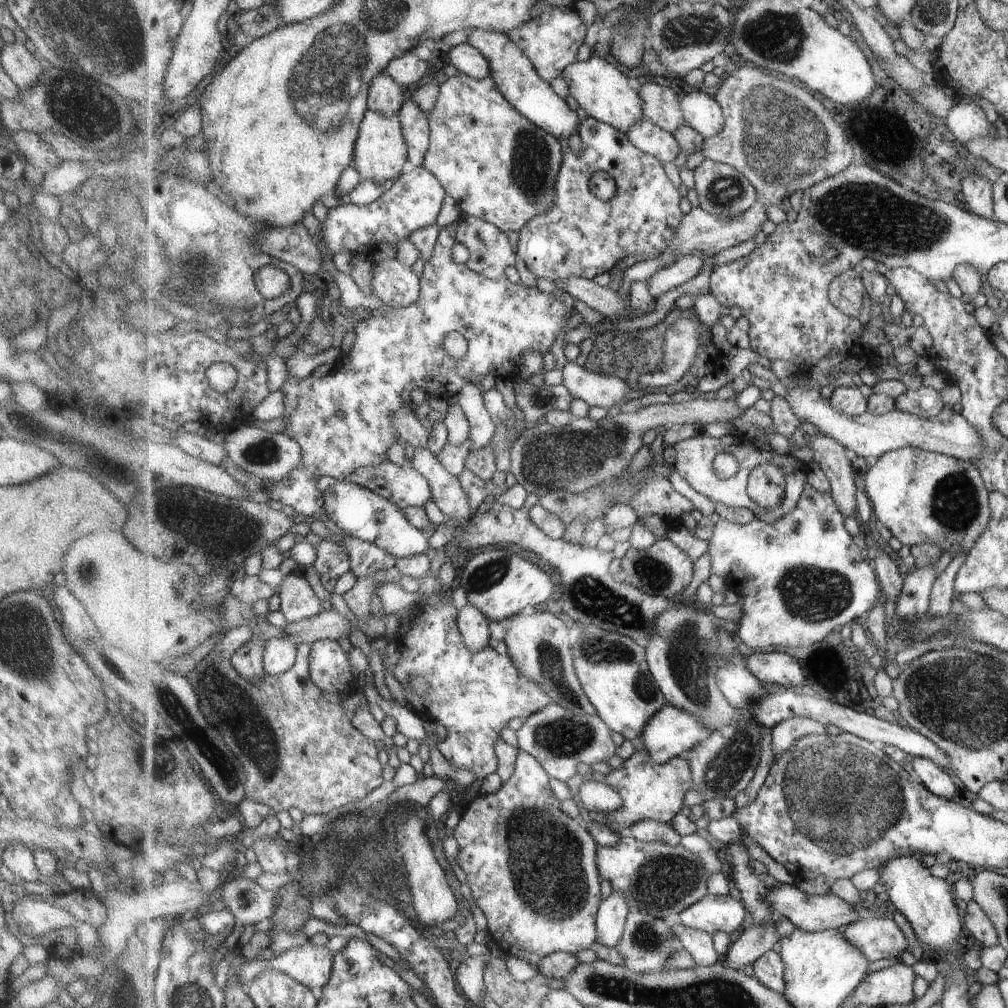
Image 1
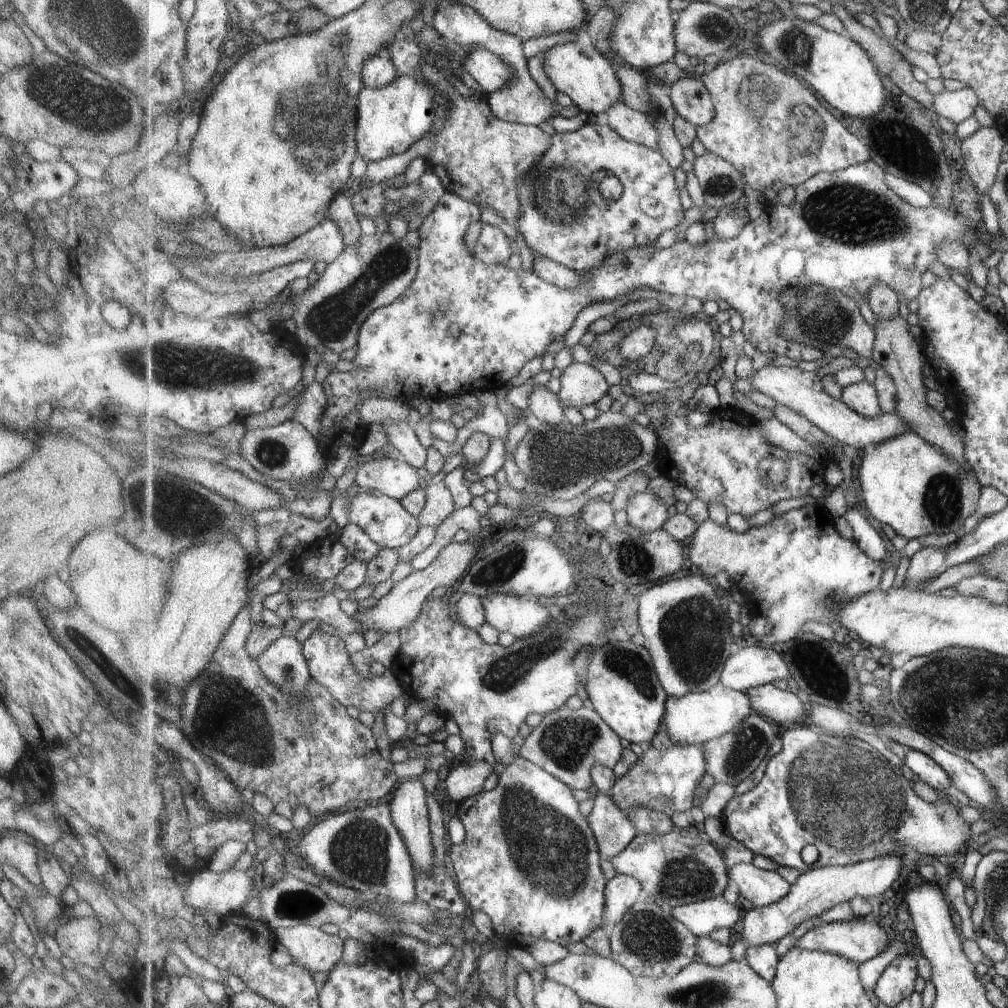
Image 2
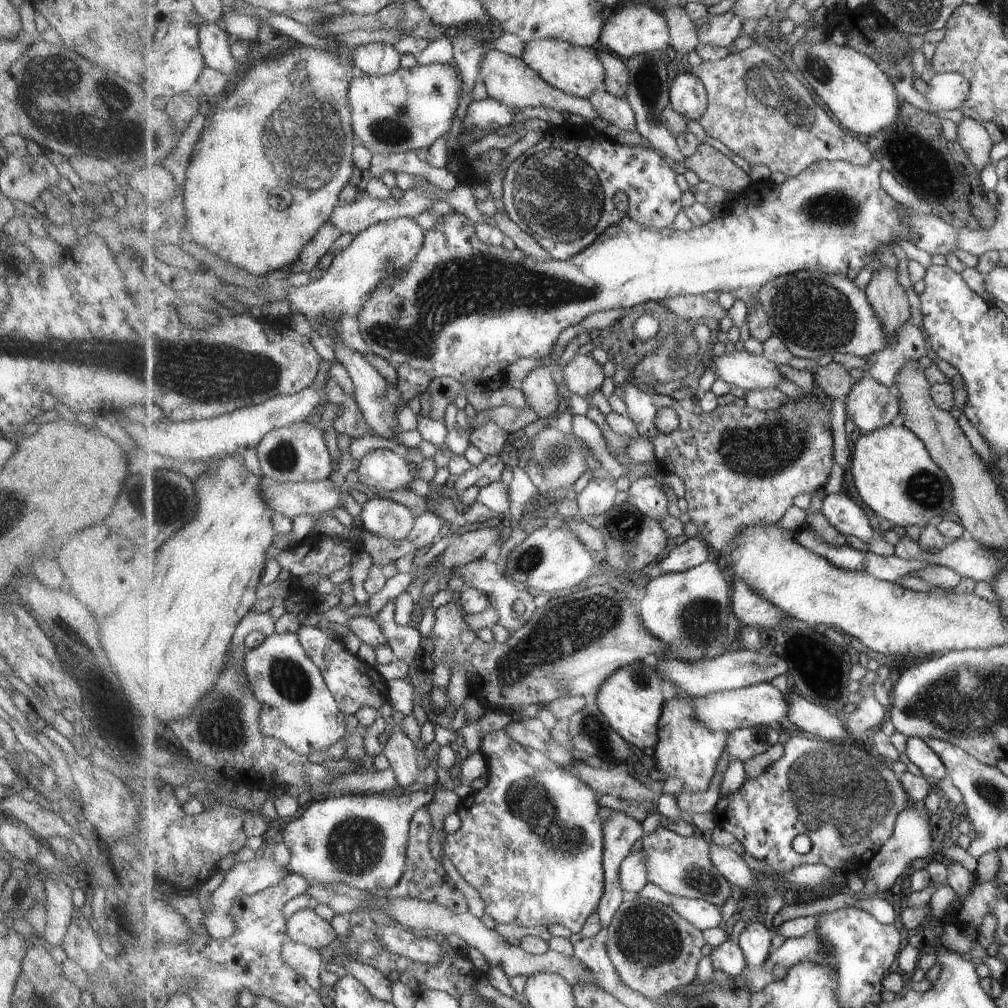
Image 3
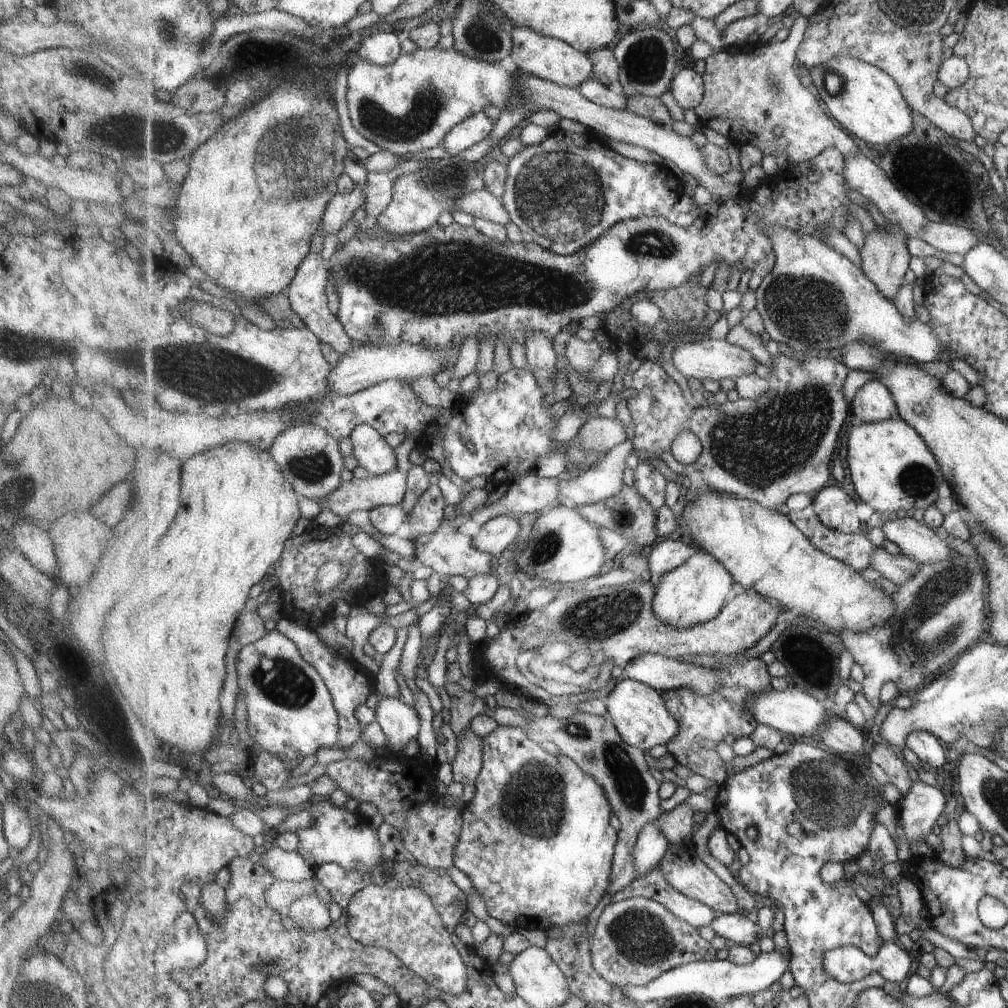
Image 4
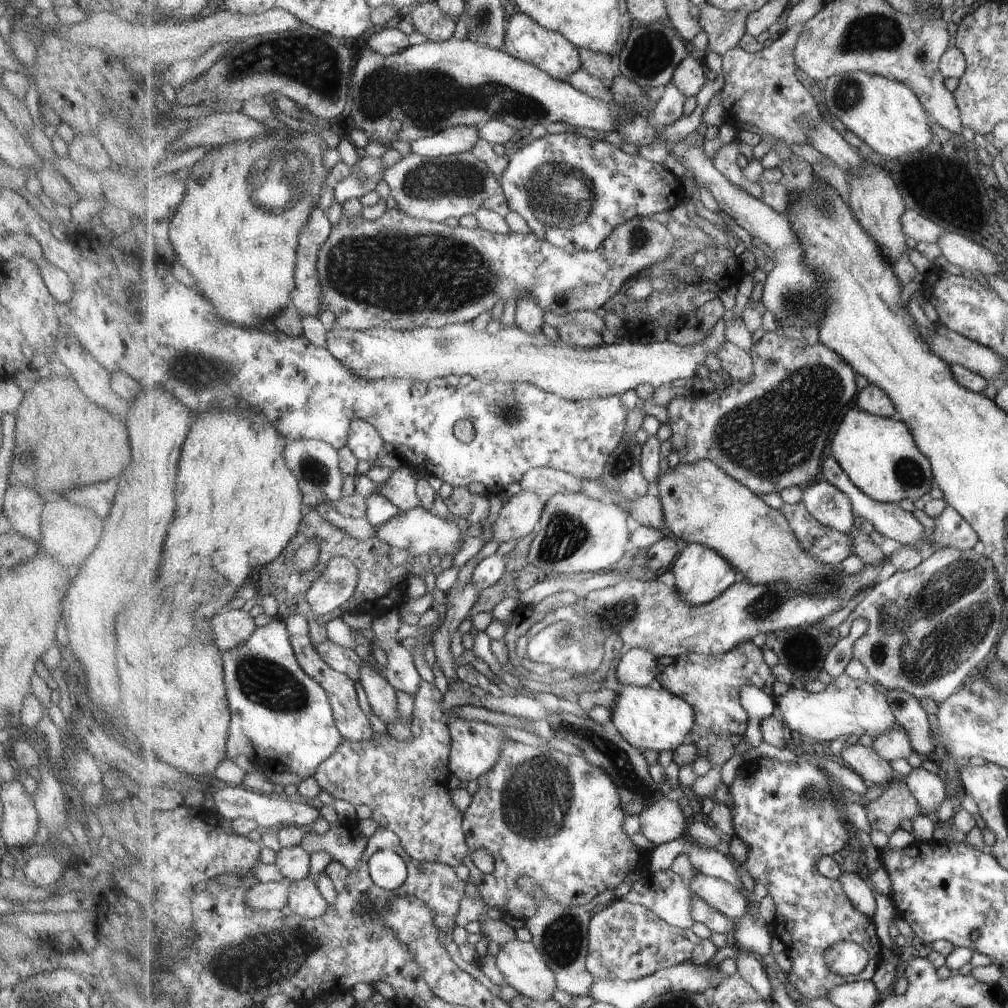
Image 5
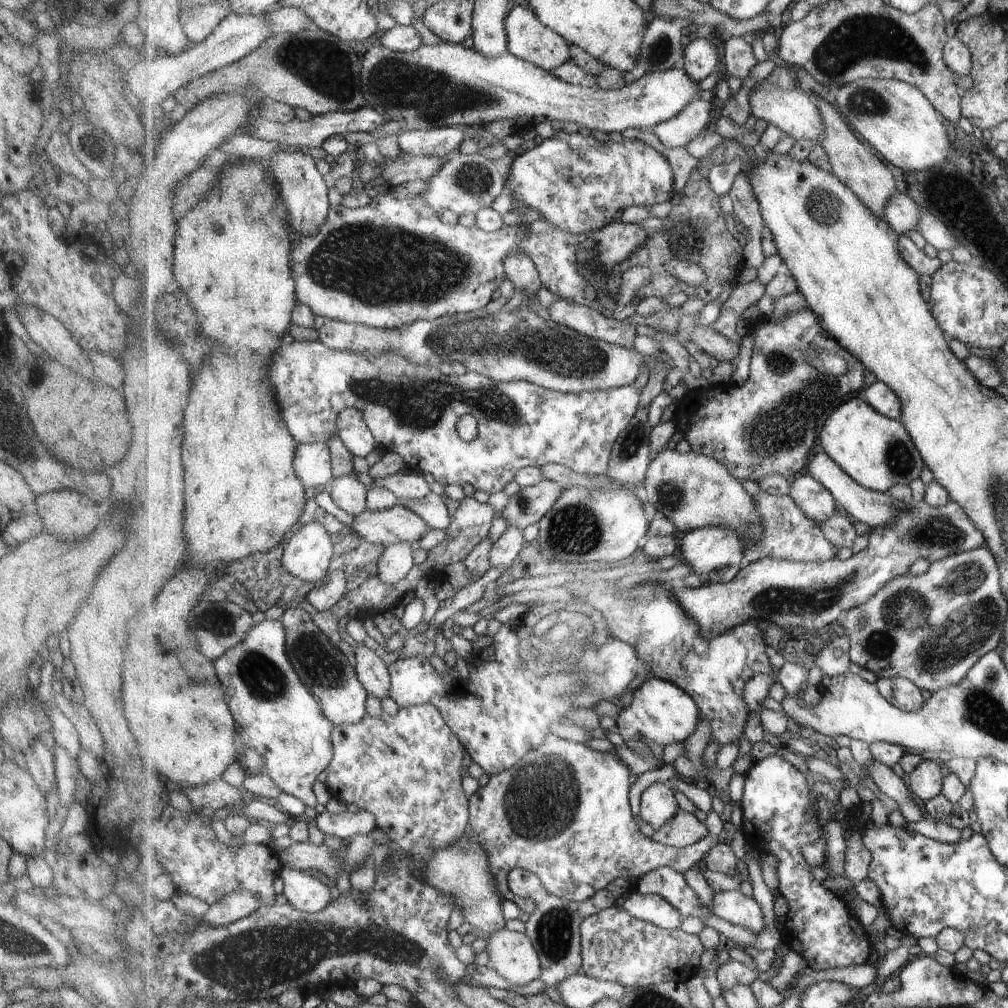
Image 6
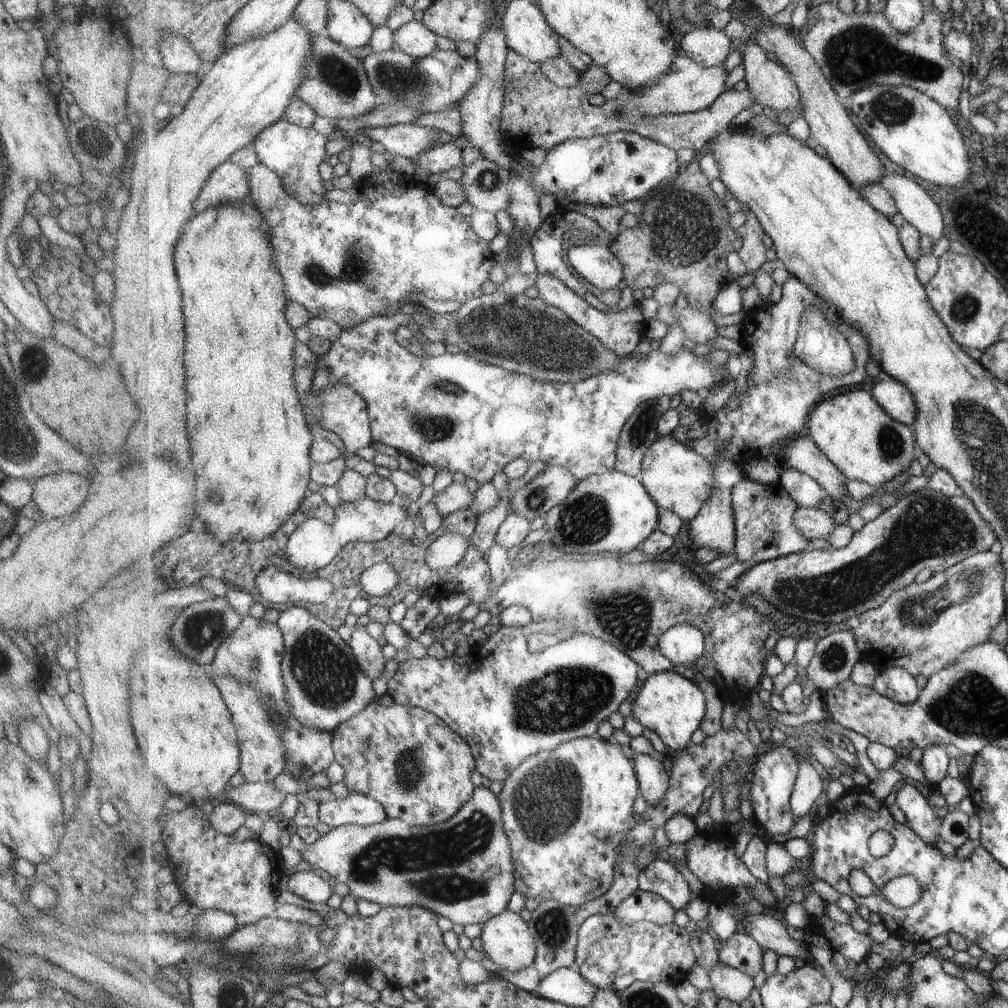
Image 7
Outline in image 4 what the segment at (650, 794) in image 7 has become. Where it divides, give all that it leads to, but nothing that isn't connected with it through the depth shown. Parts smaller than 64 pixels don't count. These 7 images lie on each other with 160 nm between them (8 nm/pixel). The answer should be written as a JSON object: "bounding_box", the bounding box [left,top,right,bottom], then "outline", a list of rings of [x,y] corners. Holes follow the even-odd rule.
{"bounding_box":[635,822,669,877],"outline":[[[649,822],[641,830],[637,846],[635,846],[635,861],[637,864],[637,877],[647,876],[660,866],[662,859],[665,858],[669,850],[669,838],[665,836],[663,828],[659,824]]]}

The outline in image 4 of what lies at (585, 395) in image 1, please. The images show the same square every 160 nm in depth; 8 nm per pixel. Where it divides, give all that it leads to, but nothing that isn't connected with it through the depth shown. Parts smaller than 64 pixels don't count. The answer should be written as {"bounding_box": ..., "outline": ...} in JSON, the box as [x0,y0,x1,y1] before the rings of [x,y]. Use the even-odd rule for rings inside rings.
{"bounding_box":[566,333,603,374],"outline":[[[575,333],[571,335],[566,343],[566,359],[574,373],[589,374],[595,368],[595,362],[603,354],[603,350],[597,342],[582,340]]]}

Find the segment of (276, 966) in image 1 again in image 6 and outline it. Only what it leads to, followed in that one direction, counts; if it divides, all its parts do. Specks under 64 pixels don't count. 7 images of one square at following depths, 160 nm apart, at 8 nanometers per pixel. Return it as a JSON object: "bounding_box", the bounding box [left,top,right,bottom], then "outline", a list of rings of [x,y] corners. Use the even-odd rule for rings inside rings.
{"bounding_box":[279,866,333,913],"outline":[[[283,866],[279,870],[279,878],[283,880],[284,896],[296,909],[318,913],[333,900],[329,886],[313,874]]]}

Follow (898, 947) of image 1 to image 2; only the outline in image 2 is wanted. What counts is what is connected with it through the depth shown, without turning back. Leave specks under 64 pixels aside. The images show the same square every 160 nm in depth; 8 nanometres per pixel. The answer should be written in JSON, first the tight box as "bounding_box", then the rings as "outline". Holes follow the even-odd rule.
{"bounding_box":[795,915,893,964],"outline":[[[875,915],[869,917],[853,916],[848,921],[835,921],[834,923],[824,923],[811,929],[804,934],[795,945],[812,951],[825,951],[840,954],[845,958],[856,960],[863,964],[875,956],[879,956],[889,944],[891,944],[891,933],[893,931],[883,928],[879,924],[878,917]]]}

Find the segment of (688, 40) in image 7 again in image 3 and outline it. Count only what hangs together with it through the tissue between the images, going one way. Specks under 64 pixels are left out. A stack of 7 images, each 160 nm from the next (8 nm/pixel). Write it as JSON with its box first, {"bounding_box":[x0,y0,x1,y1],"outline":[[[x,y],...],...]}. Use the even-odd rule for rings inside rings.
{"bounding_box":[670,73,708,120],"outline":[[[679,73],[671,80],[670,106],[689,120],[697,120],[708,109],[706,86],[693,73]]]}

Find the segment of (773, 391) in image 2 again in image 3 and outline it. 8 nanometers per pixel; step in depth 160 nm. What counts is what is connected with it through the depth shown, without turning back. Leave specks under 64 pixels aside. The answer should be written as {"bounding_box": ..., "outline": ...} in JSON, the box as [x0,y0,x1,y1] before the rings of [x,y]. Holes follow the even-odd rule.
{"bounding_box":[713,350,786,391],"outline":[[[745,350],[735,354],[713,357],[717,372],[722,380],[748,391],[777,389],[781,380],[786,380],[774,364],[764,355],[757,356]]]}

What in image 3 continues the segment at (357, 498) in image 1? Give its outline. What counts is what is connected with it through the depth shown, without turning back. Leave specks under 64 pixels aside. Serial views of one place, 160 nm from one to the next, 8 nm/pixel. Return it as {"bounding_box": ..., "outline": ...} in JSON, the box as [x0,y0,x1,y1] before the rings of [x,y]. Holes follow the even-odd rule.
{"bounding_box":[361,499,416,540],"outline":[[[391,499],[363,500],[361,526],[372,534],[389,540],[408,538],[416,523],[414,512]]]}

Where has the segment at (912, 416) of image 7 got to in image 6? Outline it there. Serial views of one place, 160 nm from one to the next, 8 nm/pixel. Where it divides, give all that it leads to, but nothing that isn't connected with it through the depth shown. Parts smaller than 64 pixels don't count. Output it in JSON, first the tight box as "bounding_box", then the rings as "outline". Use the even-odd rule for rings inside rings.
{"bounding_box":[857,379,904,420],"outline":[[[876,379],[869,380],[869,384],[859,391],[857,396],[876,408],[877,412],[900,420],[904,406],[900,396],[888,384]]]}

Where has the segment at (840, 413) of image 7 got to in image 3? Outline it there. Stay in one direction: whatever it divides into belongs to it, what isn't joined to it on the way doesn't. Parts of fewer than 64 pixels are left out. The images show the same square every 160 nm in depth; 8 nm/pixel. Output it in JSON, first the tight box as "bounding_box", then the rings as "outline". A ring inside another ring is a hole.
{"bounding_box":[851,424,954,530],"outline":[[[893,424],[881,427],[876,431],[871,431],[870,433],[863,433],[858,438],[856,445],[854,446],[854,453],[852,456],[852,467],[851,472],[854,478],[856,490],[861,498],[861,500],[872,509],[880,519],[885,518],[885,520],[890,521],[895,526],[902,526],[907,528],[907,526],[919,526],[921,530],[927,528],[927,525],[933,522],[941,521],[941,516],[947,514],[947,511],[952,510],[954,505],[954,488],[947,476],[947,473],[933,460],[930,455],[929,449],[925,446],[924,441],[921,440],[920,436],[917,436],[916,432],[909,430],[905,425],[900,427],[893,426]]]}

